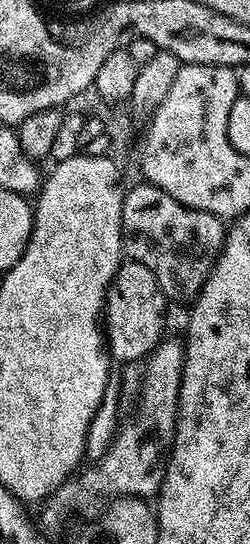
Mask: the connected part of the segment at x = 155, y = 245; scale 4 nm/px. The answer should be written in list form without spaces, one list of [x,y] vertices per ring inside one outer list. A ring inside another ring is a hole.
[[[140,181],[137,187],[129,186],[124,197],[124,237],[126,251],[137,263],[145,263],[158,277],[160,286],[169,296],[195,297],[200,294],[208,274],[216,265],[216,259],[224,249],[226,234],[225,220],[210,211],[199,211],[180,203],[170,193],[154,186],[153,183]]]

